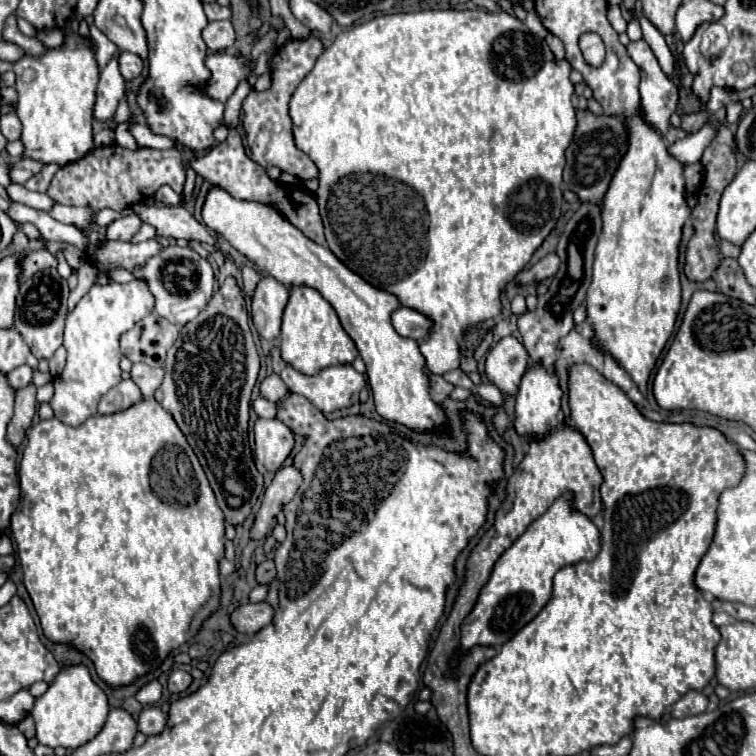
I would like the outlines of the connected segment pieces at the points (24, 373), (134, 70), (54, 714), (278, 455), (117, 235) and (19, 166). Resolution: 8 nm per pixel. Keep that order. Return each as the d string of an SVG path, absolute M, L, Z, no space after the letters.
M23 366L23 368L15 368L15 372L9 372L7 380L9 380L9 386L15 390L15 388L23 388L23 384L29 384L31 376L33 376L33 370Z
M119 52L119 70L125 80L133 80L141 74L143 70L143 60L131 52Z
M85 666L63 668L53 680L53 684L49 686L49 690L35 700L35 706L31 712L37 726L39 744L45 744L49 748L63 746L67 750L75 750L87 744L89 740L93 740L103 728L107 714L109 714L107 696L91 680L89 670Z
M277 418L255 422L255 456L269 470L275 472L293 450L293 432Z
M135 214L121 216L121 218L117 218L115 222L111 222L111 224L107 226L105 236L107 236L107 240L121 240L121 242L129 242L129 240L137 234L137 230L141 228L141 224L143 224L143 222L141 222Z
M21 158L17 164L11 166L11 180L17 184L25 184L31 176L39 174L43 168L41 162L31 160L31 158Z

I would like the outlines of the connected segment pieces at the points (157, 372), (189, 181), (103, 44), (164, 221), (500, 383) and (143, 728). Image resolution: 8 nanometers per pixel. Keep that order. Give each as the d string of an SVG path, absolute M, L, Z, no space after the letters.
M133 364L133 370L131 370L131 378L141 388L145 398L153 396L153 392L161 386L163 376L165 376L163 368L151 368L147 364Z
M186 168L186 170L187 170L187 178L181 196L183 200L188 202L191 200L193 196L196 174L193 170L191 170L191 168Z
M93 24L89 28L91 28L91 38L93 38L95 46L97 46L97 62L99 62L99 68L103 68L115 56L115 52L119 48L107 36L103 36L103 32L99 32L99 28L95 28Z
M135 204L131 210L147 224L157 228L157 236L163 238L185 238L185 240L197 240L201 244L213 244L213 238L209 236L207 228L199 224L191 212L183 206L145 206Z
M507 336L499 340L485 360L485 376L499 388L503 398L515 396L519 382L527 370L527 352L517 338Z
M147 706L147 708L141 712L137 724L139 724L139 732L143 732L145 736L155 736L155 734L161 734L161 732L165 730L165 726L167 726L167 716L165 716L159 708Z

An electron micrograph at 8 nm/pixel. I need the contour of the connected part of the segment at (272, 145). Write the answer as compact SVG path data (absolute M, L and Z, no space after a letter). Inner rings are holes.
M305 38L305 40L291 40L283 48L277 50L277 54L271 58L271 72L273 72L273 84L265 92L251 90L249 96L243 100L243 126L247 132L247 144L251 148L251 160L261 164L263 168L277 166L281 172L289 172L301 180L317 178L317 168L311 162L311 158L301 152L293 142L291 132L291 116L289 116L289 100L295 92L295 88L301 84L301 80L311 72L315 66L315 60L323 52L323 44L319 38Z

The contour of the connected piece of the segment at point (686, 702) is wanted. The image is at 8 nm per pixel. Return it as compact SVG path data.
M691 690L691 692L687 692L679 702L673 704L671 716L673 716L673 718L695 716L695 714L705 712L705 708L707 708L707 696L701 694L701 692L697 692L697 690Z

